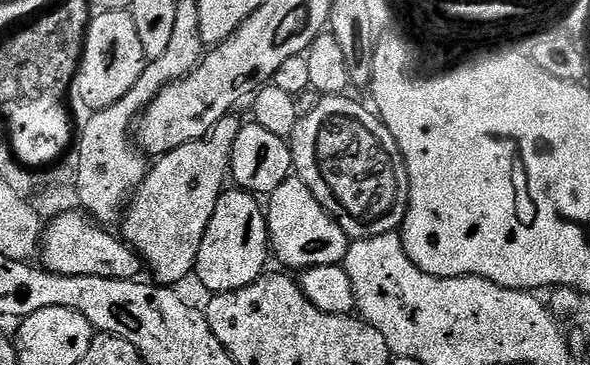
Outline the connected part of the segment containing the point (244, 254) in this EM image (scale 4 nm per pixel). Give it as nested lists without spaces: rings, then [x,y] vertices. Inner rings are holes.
[[[238,187],[228,188],[213,207],[213,219],[205,227],[201,251],[197,251],[194,276],[208,289],[208,294],[241,291],[264,276],[269,261],[269,238],[265,205],[256,194]],[[264,268],[264,269],[263,269]]]

